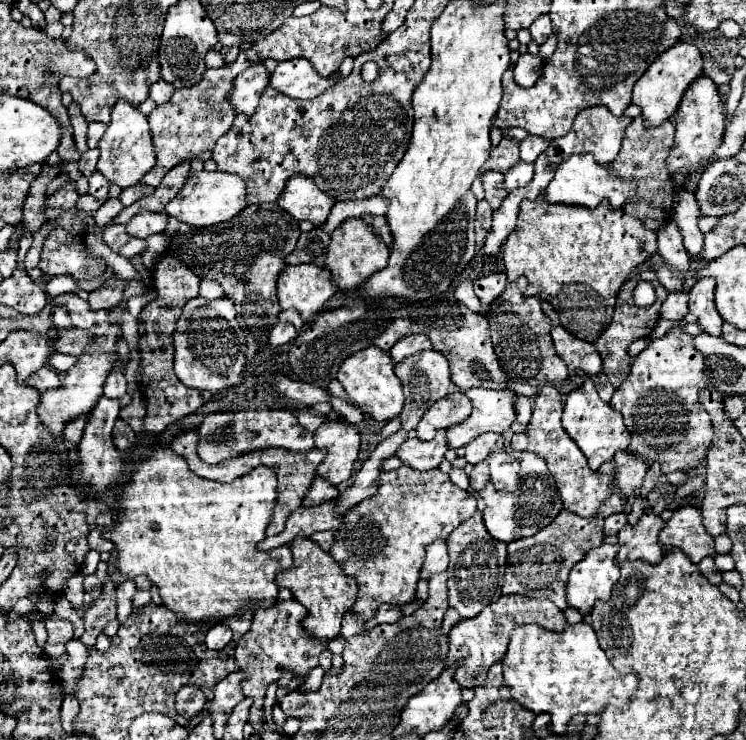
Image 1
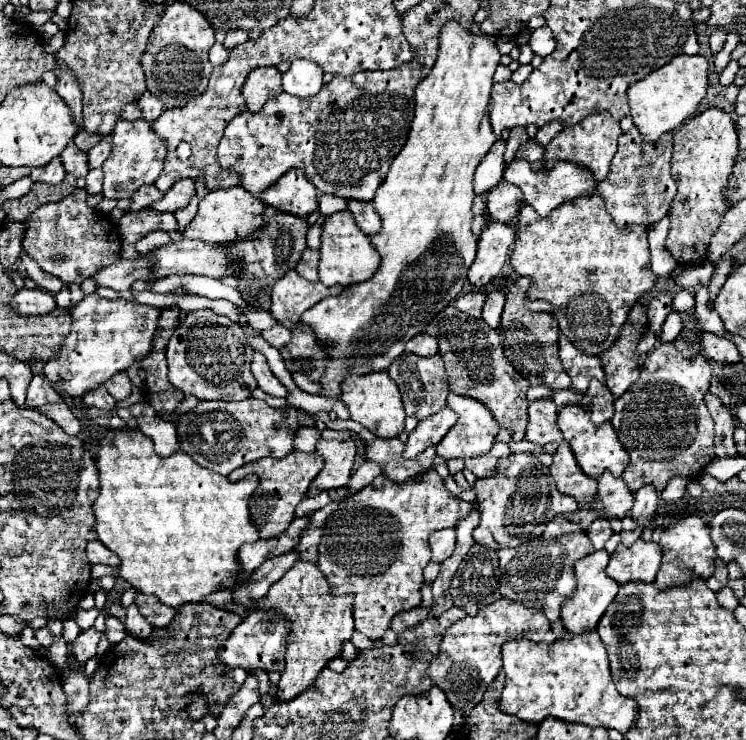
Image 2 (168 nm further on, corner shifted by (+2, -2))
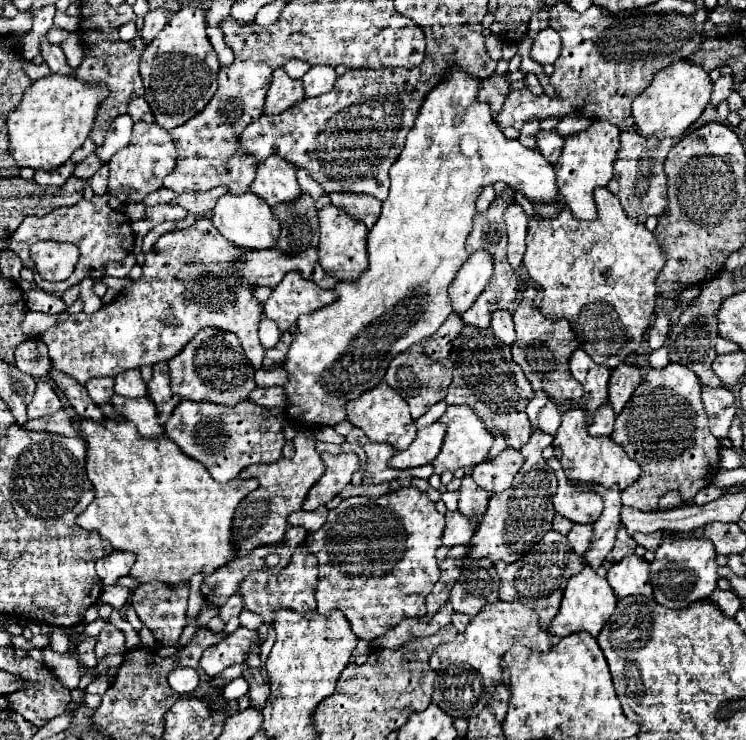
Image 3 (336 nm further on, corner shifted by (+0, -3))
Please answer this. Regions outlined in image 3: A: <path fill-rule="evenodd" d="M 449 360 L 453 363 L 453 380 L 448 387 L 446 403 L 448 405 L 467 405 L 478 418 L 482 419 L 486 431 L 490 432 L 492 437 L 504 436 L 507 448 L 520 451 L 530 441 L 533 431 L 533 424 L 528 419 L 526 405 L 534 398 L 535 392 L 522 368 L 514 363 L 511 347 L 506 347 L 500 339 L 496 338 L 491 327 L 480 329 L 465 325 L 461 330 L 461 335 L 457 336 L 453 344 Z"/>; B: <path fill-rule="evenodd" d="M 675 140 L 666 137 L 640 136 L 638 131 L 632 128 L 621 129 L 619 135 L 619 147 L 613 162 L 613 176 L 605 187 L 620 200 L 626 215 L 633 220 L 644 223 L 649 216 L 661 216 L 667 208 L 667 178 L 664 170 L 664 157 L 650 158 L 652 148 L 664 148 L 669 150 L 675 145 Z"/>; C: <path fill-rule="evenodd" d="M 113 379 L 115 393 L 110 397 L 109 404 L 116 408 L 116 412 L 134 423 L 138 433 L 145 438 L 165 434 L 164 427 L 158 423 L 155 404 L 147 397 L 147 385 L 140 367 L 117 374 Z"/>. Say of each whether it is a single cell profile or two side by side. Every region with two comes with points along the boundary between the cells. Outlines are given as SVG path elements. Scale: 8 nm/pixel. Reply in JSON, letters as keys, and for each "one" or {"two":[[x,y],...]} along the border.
{"A":"one","B":"one","C":{"two":[[114,393],[130,398],[146,396]]}}

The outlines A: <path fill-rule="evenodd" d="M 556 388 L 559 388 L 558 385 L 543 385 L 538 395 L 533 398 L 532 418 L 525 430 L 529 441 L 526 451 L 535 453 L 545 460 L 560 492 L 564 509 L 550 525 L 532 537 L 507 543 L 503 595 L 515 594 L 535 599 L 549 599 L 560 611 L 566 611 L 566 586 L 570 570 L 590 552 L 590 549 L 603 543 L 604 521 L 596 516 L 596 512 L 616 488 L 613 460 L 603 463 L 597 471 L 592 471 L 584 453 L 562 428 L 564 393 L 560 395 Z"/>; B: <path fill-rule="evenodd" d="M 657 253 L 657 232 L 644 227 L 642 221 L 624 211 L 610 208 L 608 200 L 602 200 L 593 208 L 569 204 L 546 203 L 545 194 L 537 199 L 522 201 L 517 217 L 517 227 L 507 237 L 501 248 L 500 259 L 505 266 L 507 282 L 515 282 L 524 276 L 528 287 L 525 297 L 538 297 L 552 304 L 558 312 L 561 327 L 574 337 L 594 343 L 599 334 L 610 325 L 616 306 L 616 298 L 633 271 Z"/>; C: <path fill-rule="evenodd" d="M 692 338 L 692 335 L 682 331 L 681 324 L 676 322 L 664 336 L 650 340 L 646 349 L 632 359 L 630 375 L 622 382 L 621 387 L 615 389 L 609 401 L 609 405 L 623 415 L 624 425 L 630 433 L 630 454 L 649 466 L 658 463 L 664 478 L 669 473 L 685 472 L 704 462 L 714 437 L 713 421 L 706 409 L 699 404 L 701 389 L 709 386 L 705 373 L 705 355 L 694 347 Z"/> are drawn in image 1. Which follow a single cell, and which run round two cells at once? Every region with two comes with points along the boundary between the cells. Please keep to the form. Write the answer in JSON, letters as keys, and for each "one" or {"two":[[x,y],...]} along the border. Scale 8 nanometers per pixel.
{"A":{"two":[[564,509],[569,509],[579,516],[595,516]]},"B":"one","C":"one"}

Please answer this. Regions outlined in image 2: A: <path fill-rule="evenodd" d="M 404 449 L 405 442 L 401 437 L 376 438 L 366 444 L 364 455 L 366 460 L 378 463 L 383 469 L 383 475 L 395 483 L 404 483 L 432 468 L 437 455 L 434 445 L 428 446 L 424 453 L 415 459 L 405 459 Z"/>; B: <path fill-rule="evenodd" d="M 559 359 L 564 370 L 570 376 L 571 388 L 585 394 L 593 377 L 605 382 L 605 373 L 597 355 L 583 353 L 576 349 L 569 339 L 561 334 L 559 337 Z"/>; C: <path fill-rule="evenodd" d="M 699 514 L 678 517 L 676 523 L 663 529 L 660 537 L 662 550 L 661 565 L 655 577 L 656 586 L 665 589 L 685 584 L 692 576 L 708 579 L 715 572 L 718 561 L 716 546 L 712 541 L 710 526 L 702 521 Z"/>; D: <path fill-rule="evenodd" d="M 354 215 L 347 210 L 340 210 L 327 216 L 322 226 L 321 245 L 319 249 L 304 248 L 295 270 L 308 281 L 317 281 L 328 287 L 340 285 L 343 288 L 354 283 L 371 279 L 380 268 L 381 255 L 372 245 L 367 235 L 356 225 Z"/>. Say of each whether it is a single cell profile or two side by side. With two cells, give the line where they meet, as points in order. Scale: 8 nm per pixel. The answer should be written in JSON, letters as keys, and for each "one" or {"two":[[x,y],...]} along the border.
{"A":"one","B":"one","C":"one","D":{"two":[[319,249],[317,266],[319,279]]}}

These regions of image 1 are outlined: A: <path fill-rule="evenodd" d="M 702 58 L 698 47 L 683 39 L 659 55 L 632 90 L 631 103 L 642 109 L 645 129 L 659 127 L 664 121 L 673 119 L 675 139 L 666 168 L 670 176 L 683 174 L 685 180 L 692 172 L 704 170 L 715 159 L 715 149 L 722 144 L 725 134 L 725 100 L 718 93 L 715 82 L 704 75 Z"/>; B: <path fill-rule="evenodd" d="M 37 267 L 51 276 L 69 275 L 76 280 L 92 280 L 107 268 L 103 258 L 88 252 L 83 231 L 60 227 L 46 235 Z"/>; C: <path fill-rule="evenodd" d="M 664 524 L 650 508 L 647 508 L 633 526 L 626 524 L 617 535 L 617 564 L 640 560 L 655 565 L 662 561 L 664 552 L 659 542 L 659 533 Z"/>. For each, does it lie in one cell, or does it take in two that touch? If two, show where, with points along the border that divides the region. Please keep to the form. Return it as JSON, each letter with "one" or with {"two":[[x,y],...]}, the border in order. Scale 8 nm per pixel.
{"A":{"two":[[703,74],[698,76],[689,85],[677,106],[673,119]]},"B":"one","C":"one"}

